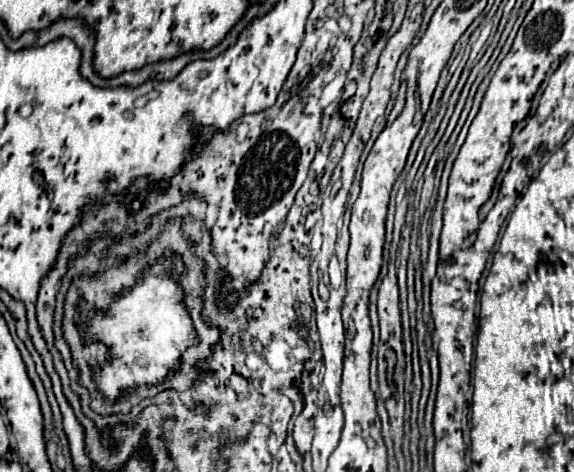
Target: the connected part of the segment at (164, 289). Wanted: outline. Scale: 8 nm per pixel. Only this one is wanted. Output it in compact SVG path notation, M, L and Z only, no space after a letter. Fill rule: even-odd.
M170 258L154 264L150 268L150 274L138 282L136 288L126 294L126 298L114 302L110 306L110 314L102 320L98 320L94 314L88 314L90 328L86 330L86 338L98 338L104 344L112 346L112 354L116 358L112 366L104 366L96 374L98 386L112 402L114 394L118 394L118 388L142 382L156 384L156 378L164 378L168 374L168 368L178 362L180 352L196 342L190 318L180 306L182 288L164 276L170 268Z

